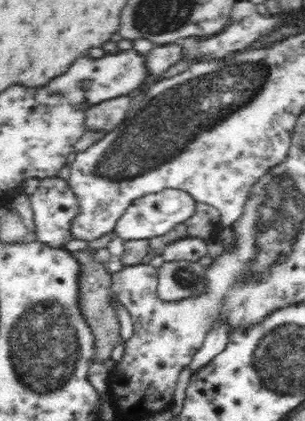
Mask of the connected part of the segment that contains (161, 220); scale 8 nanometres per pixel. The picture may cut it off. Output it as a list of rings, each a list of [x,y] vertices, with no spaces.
[[[167,188],[154,194],[141,196],[139,199],[134,199],[124,211],[112,235],[124,240],[150,240],[156,236],[163,236],[192,219],[197,204],[196,199],[184,189]]]

